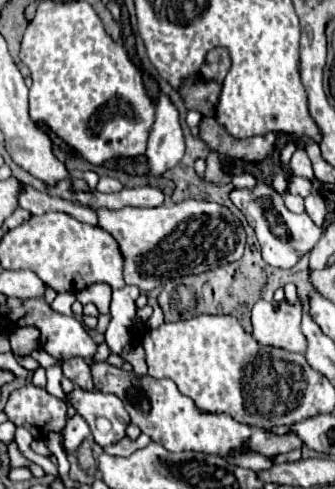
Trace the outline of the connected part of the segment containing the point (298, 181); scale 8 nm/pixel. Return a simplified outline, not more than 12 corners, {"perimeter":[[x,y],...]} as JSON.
{"perimeter":[[290,177],[288,191],[308,197],[312,181]]}

